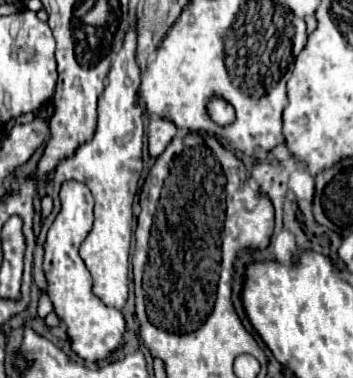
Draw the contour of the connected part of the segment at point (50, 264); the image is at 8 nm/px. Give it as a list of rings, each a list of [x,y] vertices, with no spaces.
[[[65,182],[61,186],[61,212],[57,214],[53,226],[49,228],[45,242],[45,278],[47,294],[53,302],[53,312],[67,326],[67,336],[71,340],[71,350],[85,362],[99,362],[121,348],[125,332],[125,318],[117,308],[103,304],[91,292],[91,274],[79,256],[79,246],[87,238],[93,226],[93,196],[81,182]]]

